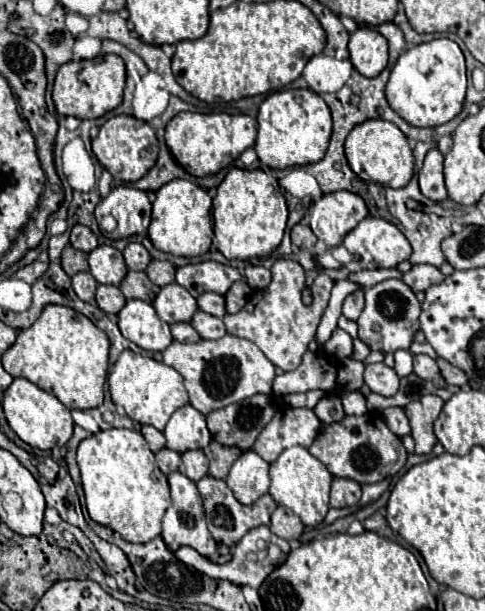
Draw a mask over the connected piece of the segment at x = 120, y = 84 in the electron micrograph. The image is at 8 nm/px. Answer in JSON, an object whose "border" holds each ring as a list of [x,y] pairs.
{"border":[[[105,54],[81,62],[71,60],[63,64],[57,72],[53,86],[53,102],[59,116],[75,116],[81,120],[101,118],[121,104],[123,88],[125,88],[125,62],[117,54]]]}

